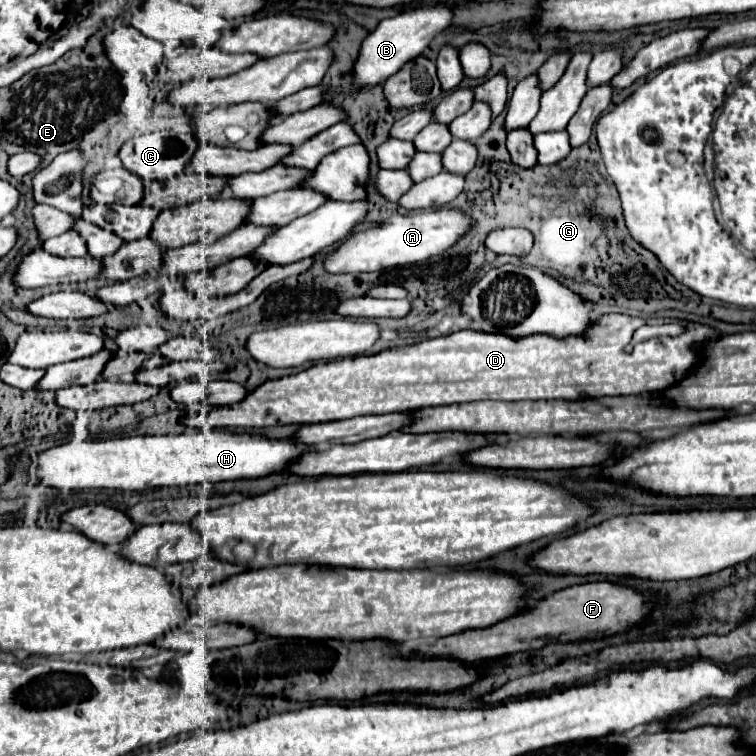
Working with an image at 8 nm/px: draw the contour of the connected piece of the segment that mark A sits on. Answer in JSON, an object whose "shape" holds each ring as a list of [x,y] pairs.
{"shape":[[[453,208],[415,210],[413,214],[407,216],[393,214],[375,228],[349,234],[339,244],[337,250],[323,256],[323,268],[329,274],[343,274],[343,272],[375,272],[383,268],[413,264],[453,246],[469,230],[469,224],[471,218]]]}

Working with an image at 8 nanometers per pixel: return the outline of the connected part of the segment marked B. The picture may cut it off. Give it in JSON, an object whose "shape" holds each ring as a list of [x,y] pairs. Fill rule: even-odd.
{"shape":[[[417,6],[409,12],[401,12],[393,18],[381,20],[379,26],[367,34],[367,38],[359,48],[353,66],[353,74],[357,80],[355,90],[383,84],[389,76],[397,74],[399,68],[403,68],[403,64],[415,60],[429,46],[429,42],[451,24],[451,16],[453,16],[451,6]]]}

